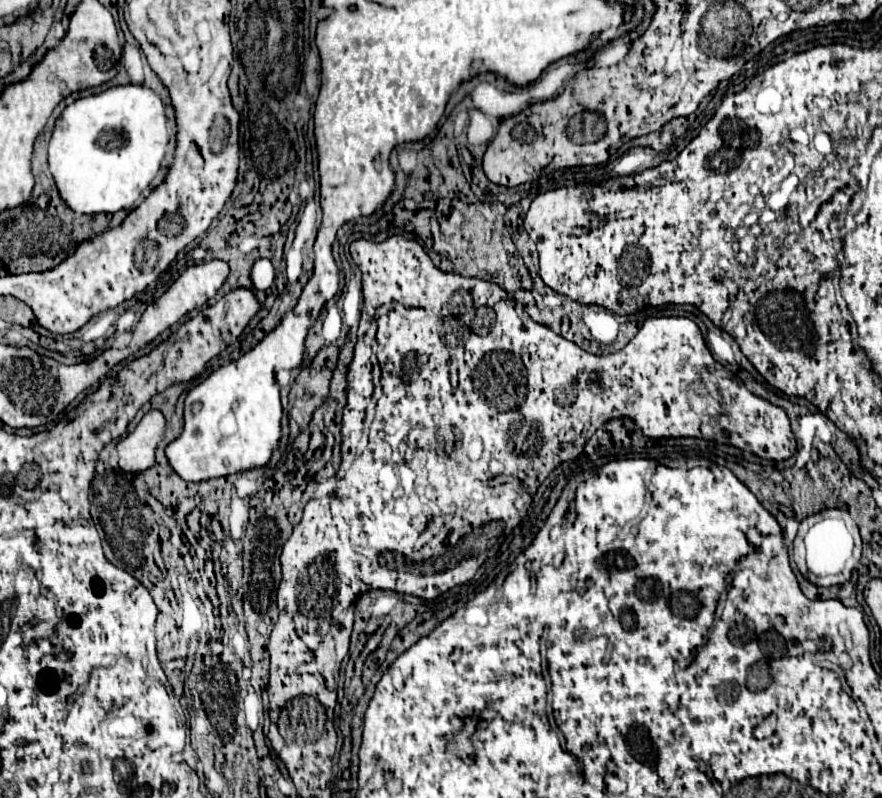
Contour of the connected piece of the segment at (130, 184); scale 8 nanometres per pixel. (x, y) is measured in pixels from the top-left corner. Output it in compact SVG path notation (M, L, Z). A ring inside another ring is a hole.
M135 84L77 98L55 122L49 140L49 172L65 204L79 214L131 210L155 178L169 142L161 98Z

